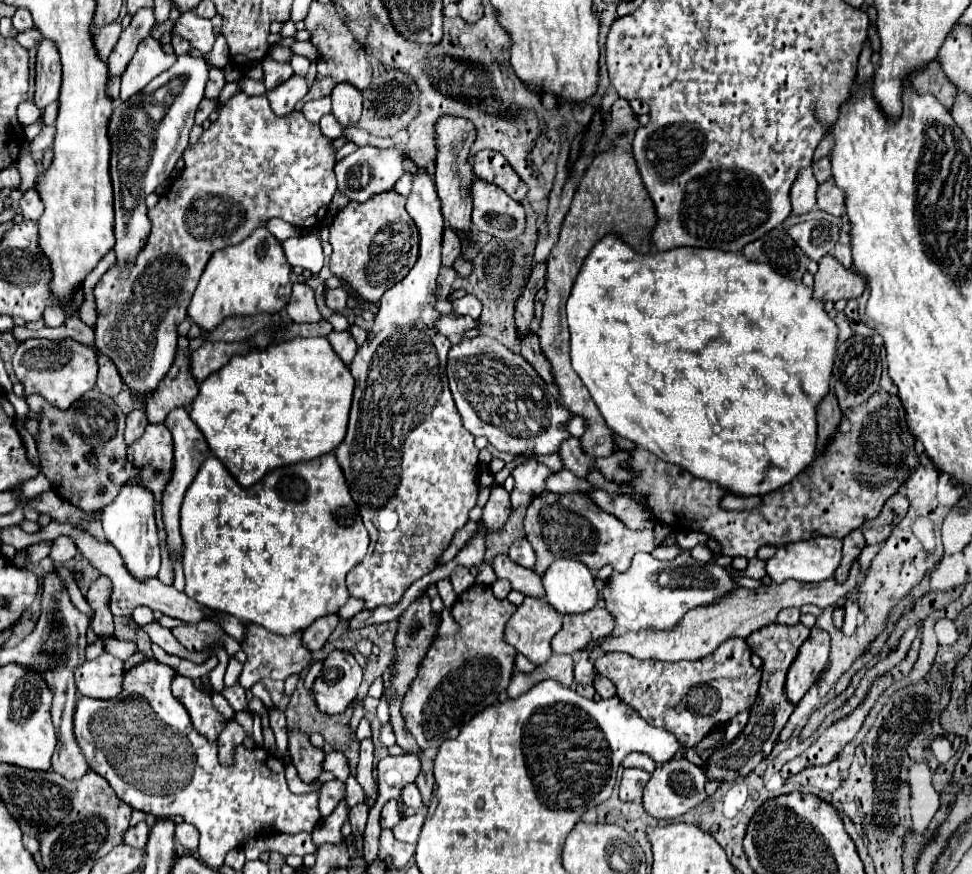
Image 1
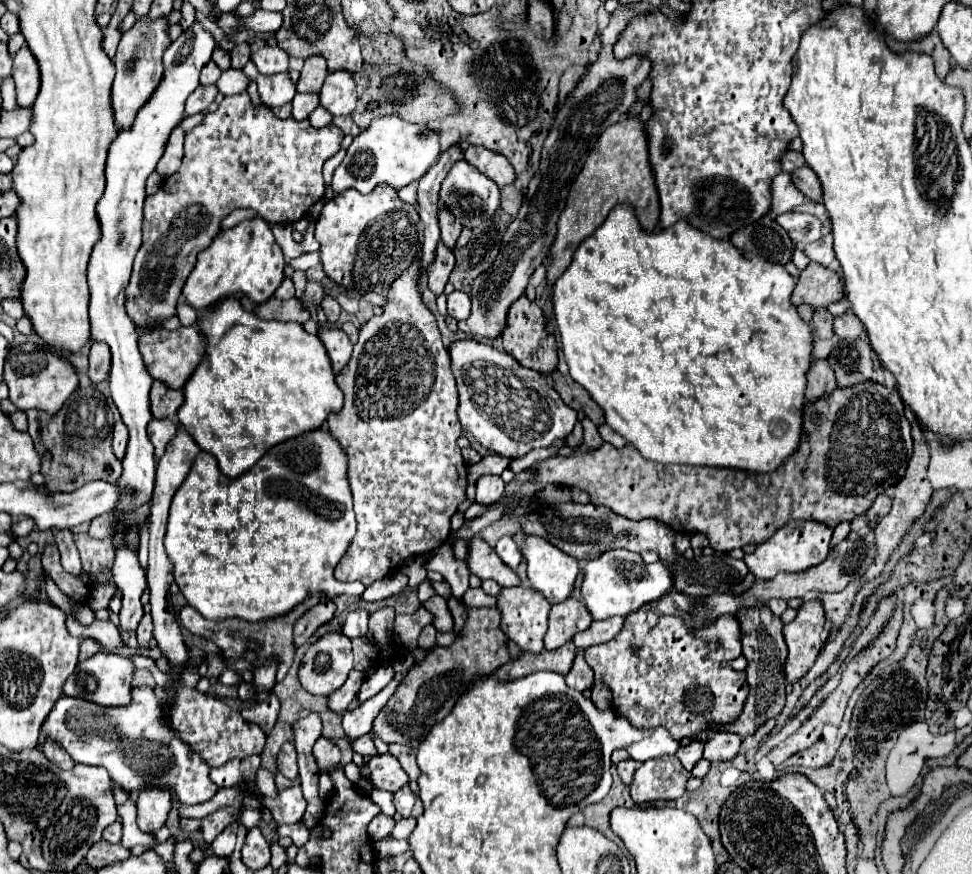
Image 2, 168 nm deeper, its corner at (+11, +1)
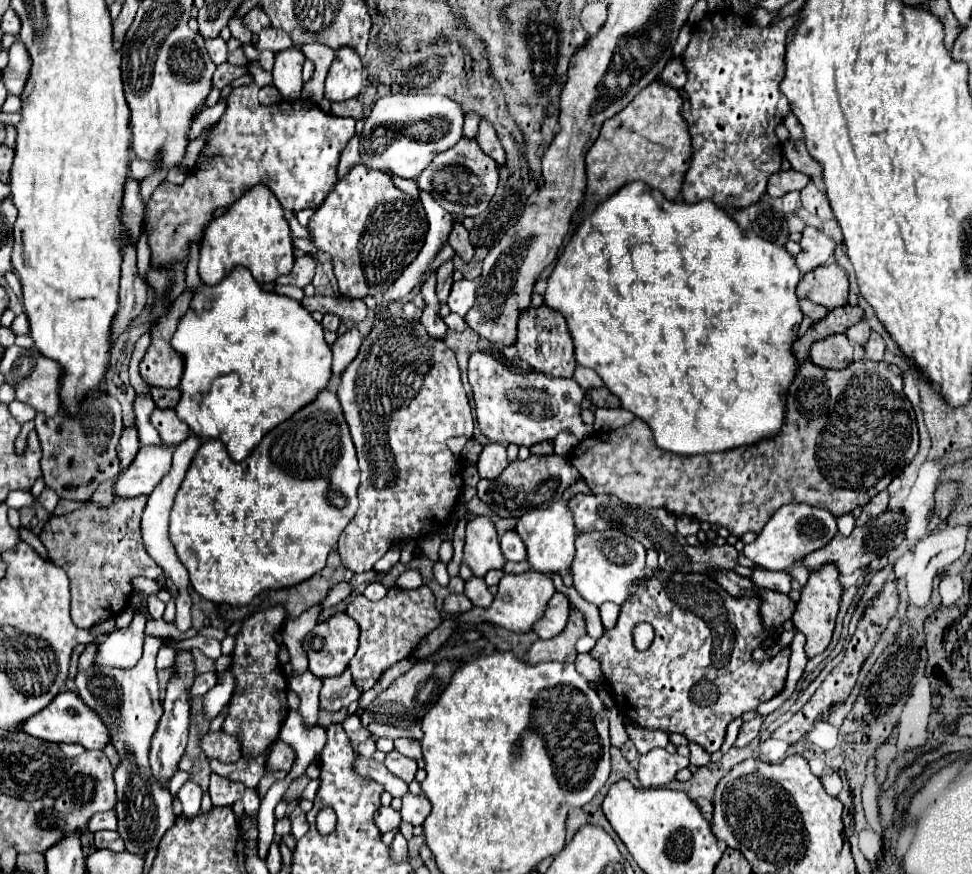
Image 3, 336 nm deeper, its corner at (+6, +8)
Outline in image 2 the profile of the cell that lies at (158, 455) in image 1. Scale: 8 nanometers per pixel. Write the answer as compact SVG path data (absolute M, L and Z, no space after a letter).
M154 418L150 424L148 424L148 434L150 434L150 440L152 440L152 444L154 444L154 448L156 448L156 458L160 460L162 458L162 454L166 452L166 446L168 446L168 442L176 436L176 432L178 432L178 426L170 420L170 418L162 418L162 420L158 420L158 418Z

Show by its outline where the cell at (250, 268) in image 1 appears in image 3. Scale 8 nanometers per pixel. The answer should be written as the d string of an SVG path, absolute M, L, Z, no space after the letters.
M263 187L247 191L239 201L235 201L225 215L213 219L201 239L201 259L199 277L205 285L213 287L223 281L235 267L243 265L259 283L275 283L277 277L287 275L293 267L293 241L289 225L283 217L279 201Z

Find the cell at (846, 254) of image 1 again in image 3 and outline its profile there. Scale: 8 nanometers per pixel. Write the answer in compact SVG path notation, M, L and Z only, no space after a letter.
M805 227L803 229L803 239L801 239L801 253L795 257L799 271L805 275L811 269L827 263L827 259L835 253L835 241L825 235L817 227Z

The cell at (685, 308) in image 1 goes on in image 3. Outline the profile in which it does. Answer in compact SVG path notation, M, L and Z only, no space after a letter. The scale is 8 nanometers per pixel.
M627 183L603 201L593 215L577 229L577 235L569 241L559 263L555 265L545 291L545 305L557 309L567 319L575 343L577 365L597 371L605 387L621 401L621 407L631 411L637 419L647 423L653 431L655 445L661 451L675 455L701 455L715 451L729 451L735 447L747 447L759 443L761 439L773 439L785 425L785 395L799 371L799 361L793 355L793 341L797 339L795 327L803 319L795 287L801 281L801 273L795 265L795 257L789 255L783 247L759 239L751 231L741 231L737 223L717 209L711 201L699 201L695 205L671 203L659 191L647 187L645 183Z

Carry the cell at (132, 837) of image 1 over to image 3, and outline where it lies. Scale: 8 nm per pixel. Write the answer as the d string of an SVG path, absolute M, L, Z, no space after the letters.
M105 811L105 813L99 813L99 815L91 817L89 831L95 833L99 829L113 829L113 831L117 831L117 815L115 815L115 811Z

